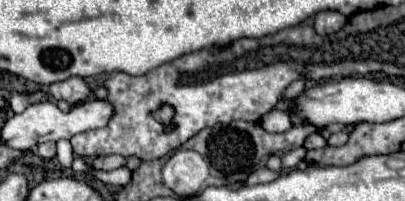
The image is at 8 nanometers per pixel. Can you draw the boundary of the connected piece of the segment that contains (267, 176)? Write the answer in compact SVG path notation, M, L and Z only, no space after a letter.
M267 167L259 168L252 172L246 180L247 185L259 184L259 183L268 183L276 178L278 178L282 173L282 170L277 172L269 170Z

